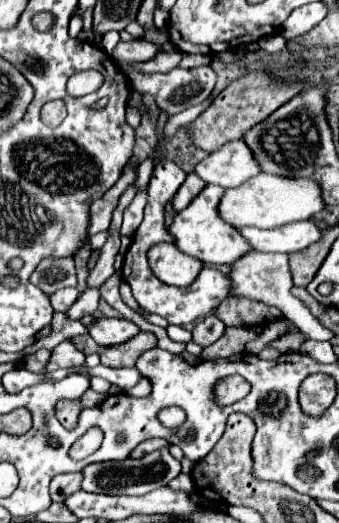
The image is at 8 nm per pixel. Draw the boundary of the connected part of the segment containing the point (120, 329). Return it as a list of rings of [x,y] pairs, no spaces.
[[[106,317],[96,319],[96,323],[90,325],[88,329],[90,329],[92,339],[102,347],[126,343],[128,339],[140,333],[140,327],[128,319],[106,319]]]

